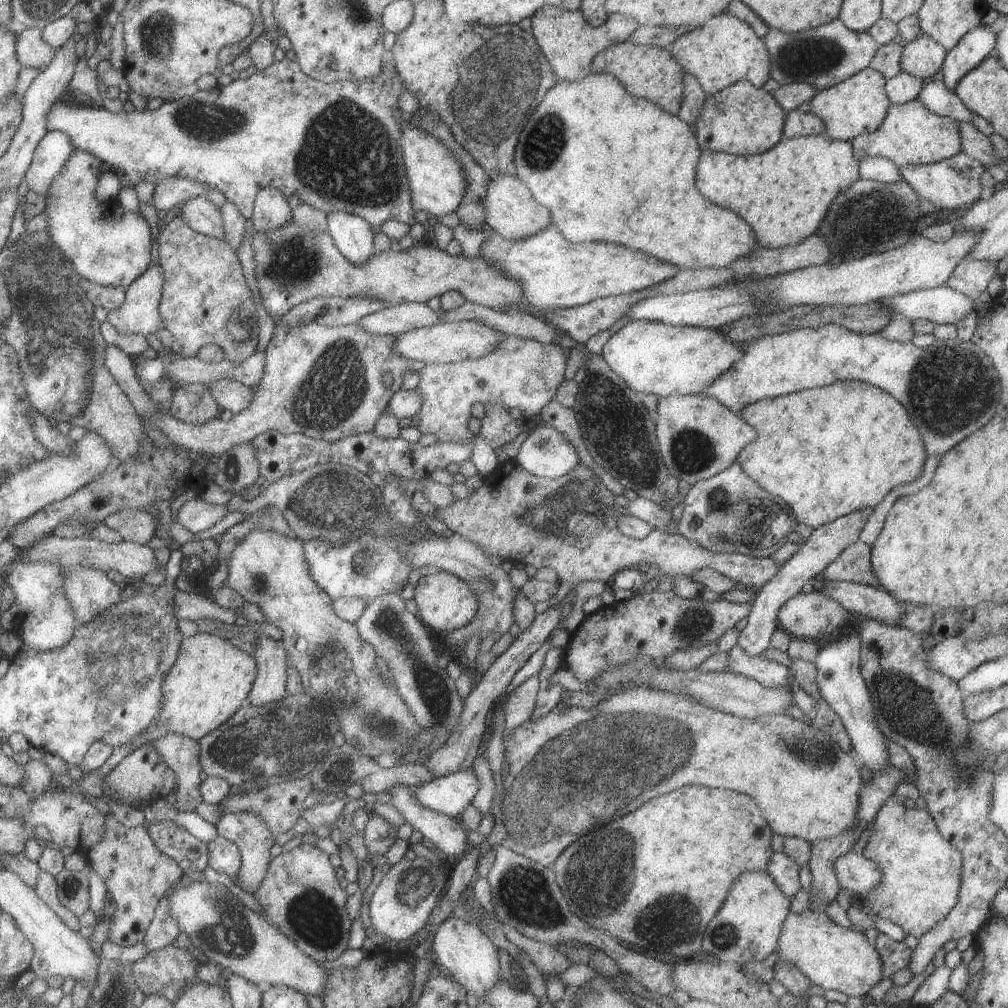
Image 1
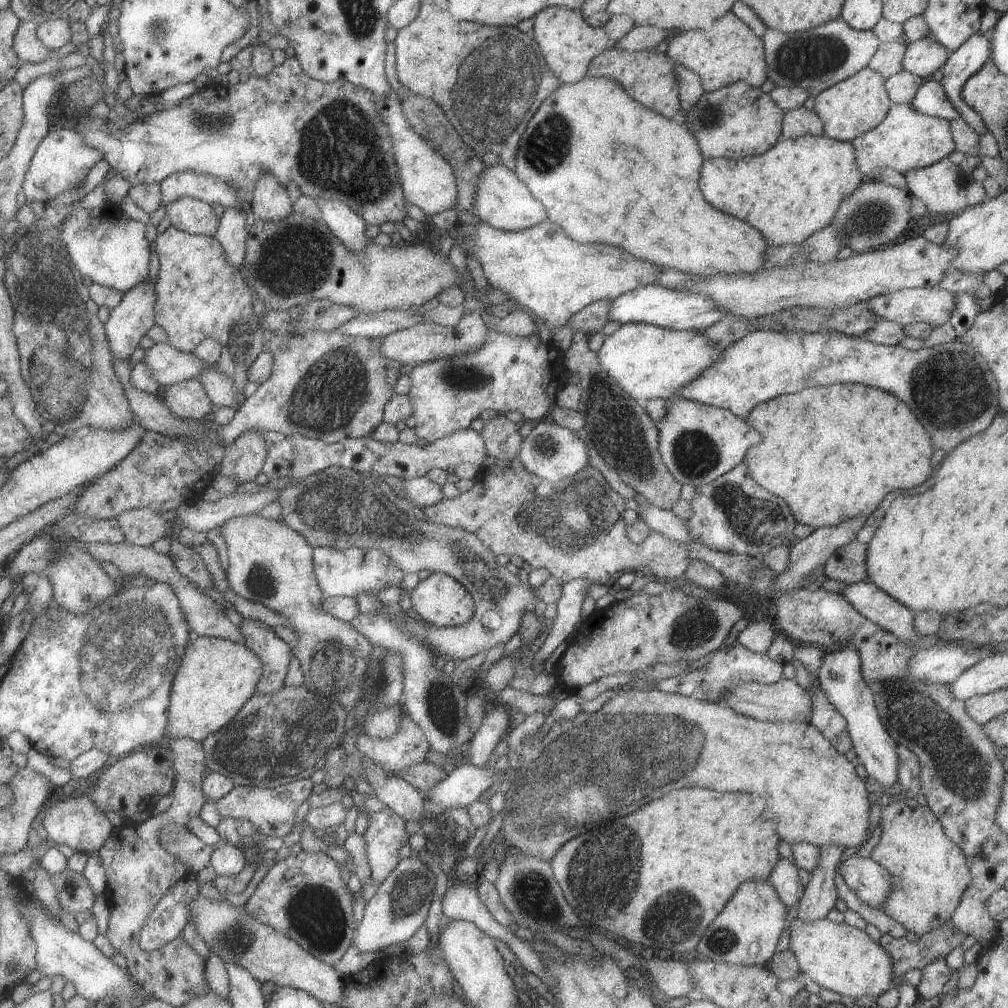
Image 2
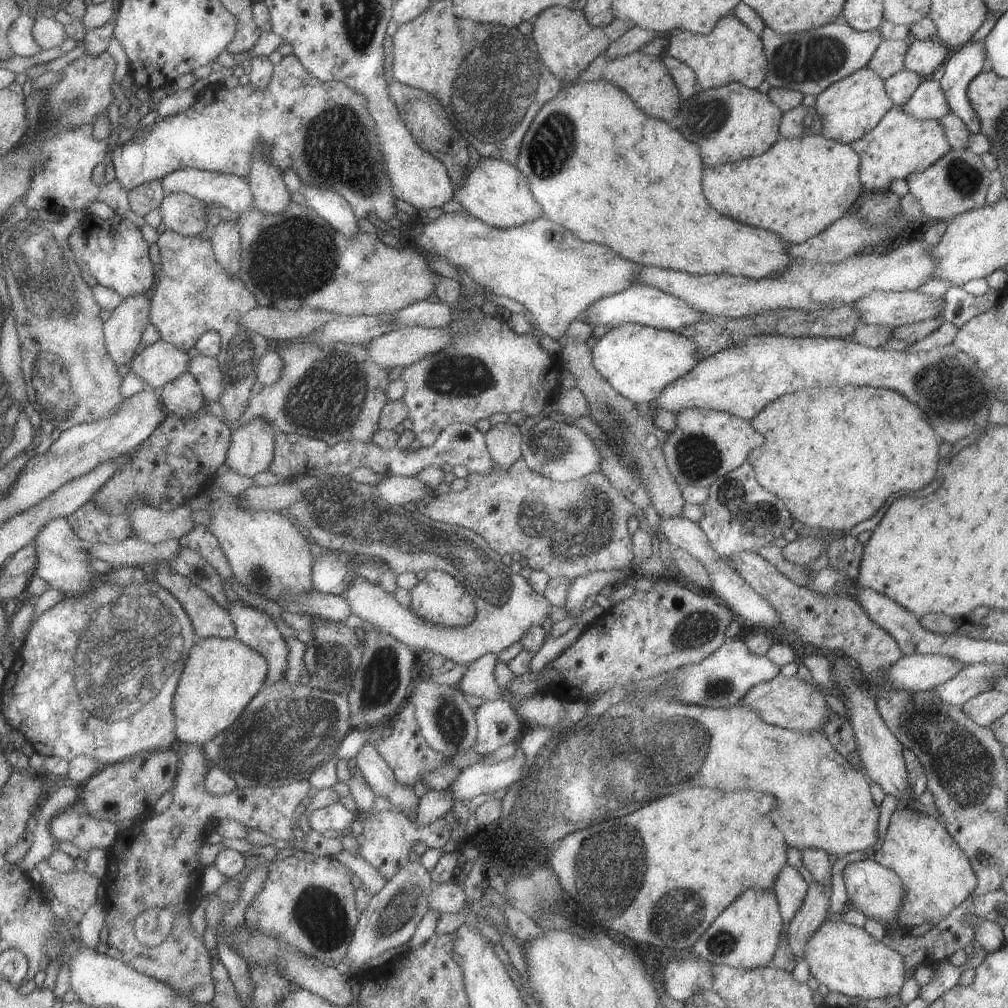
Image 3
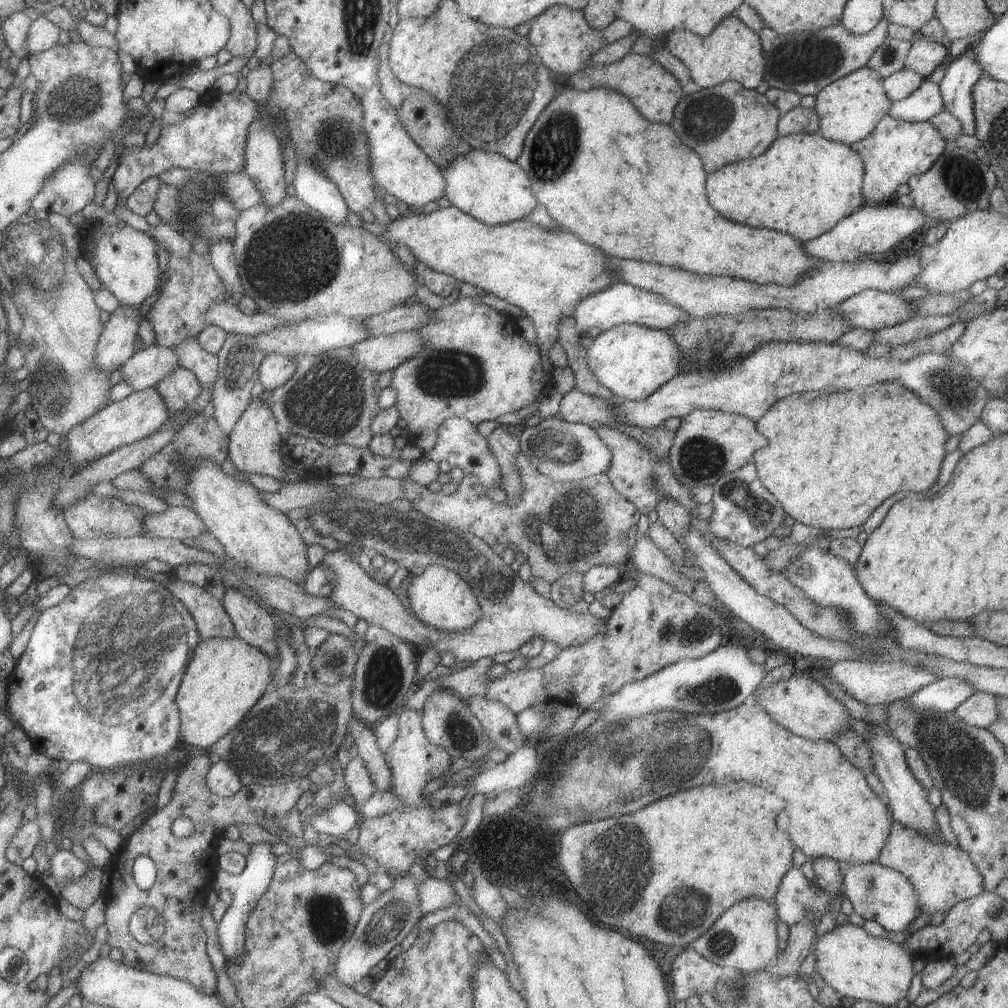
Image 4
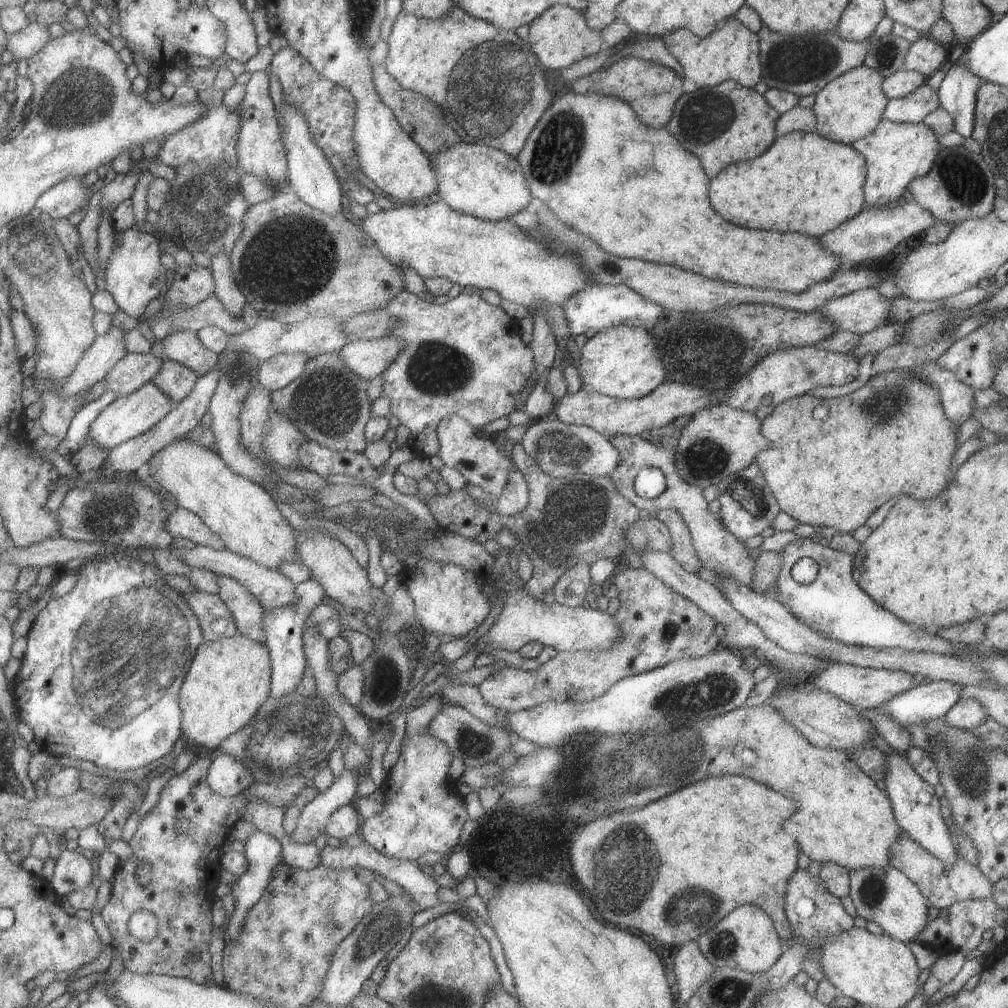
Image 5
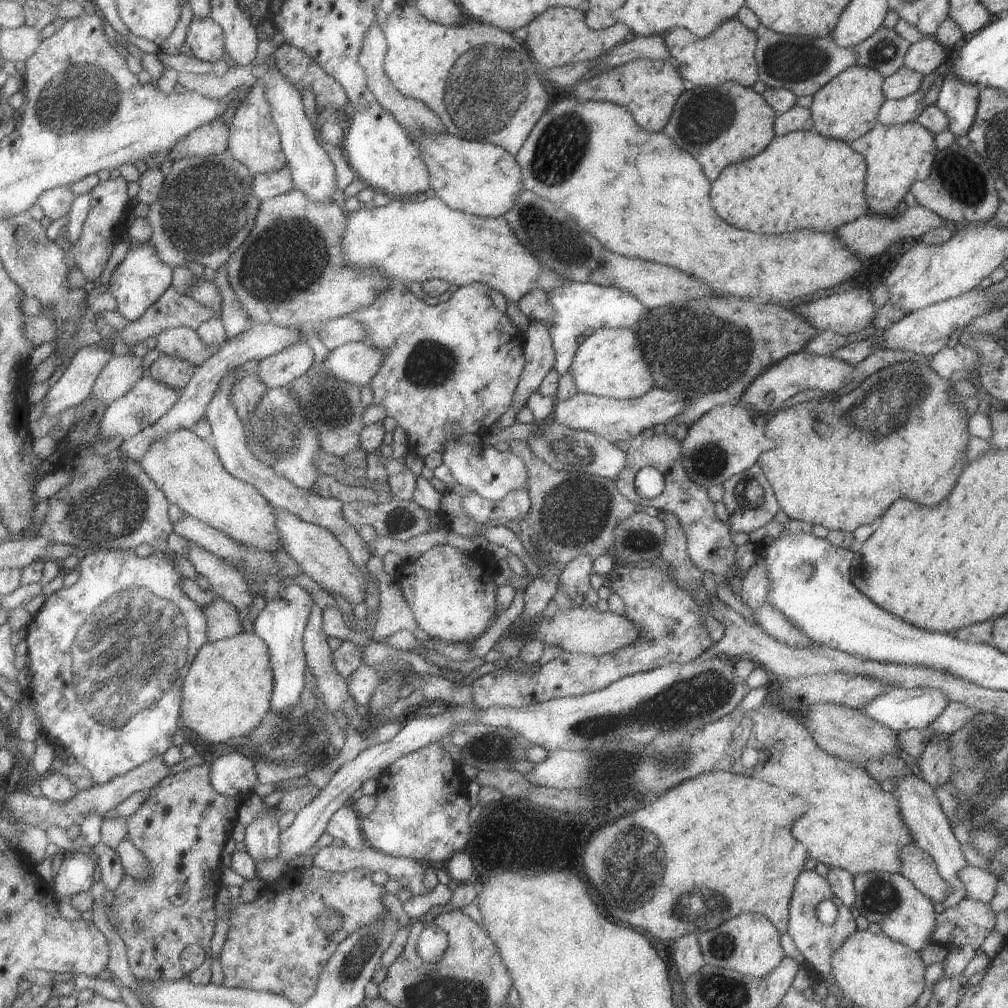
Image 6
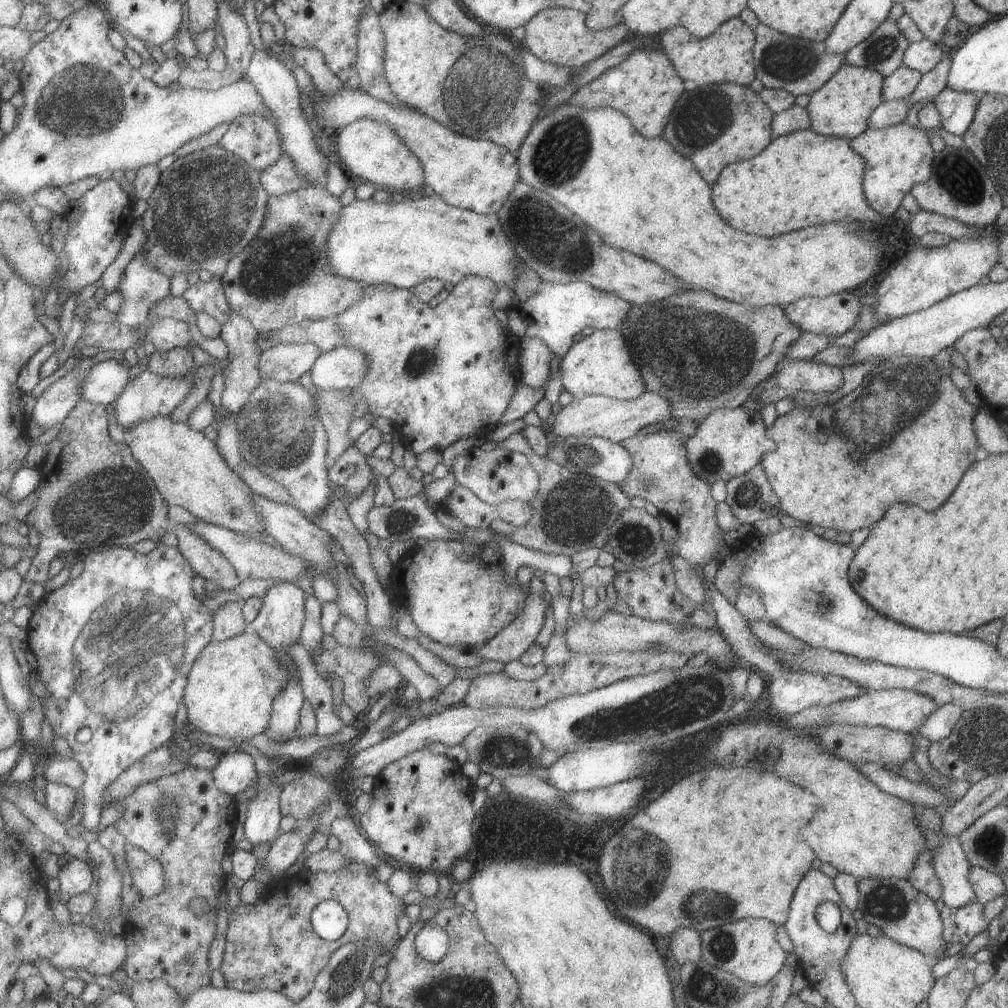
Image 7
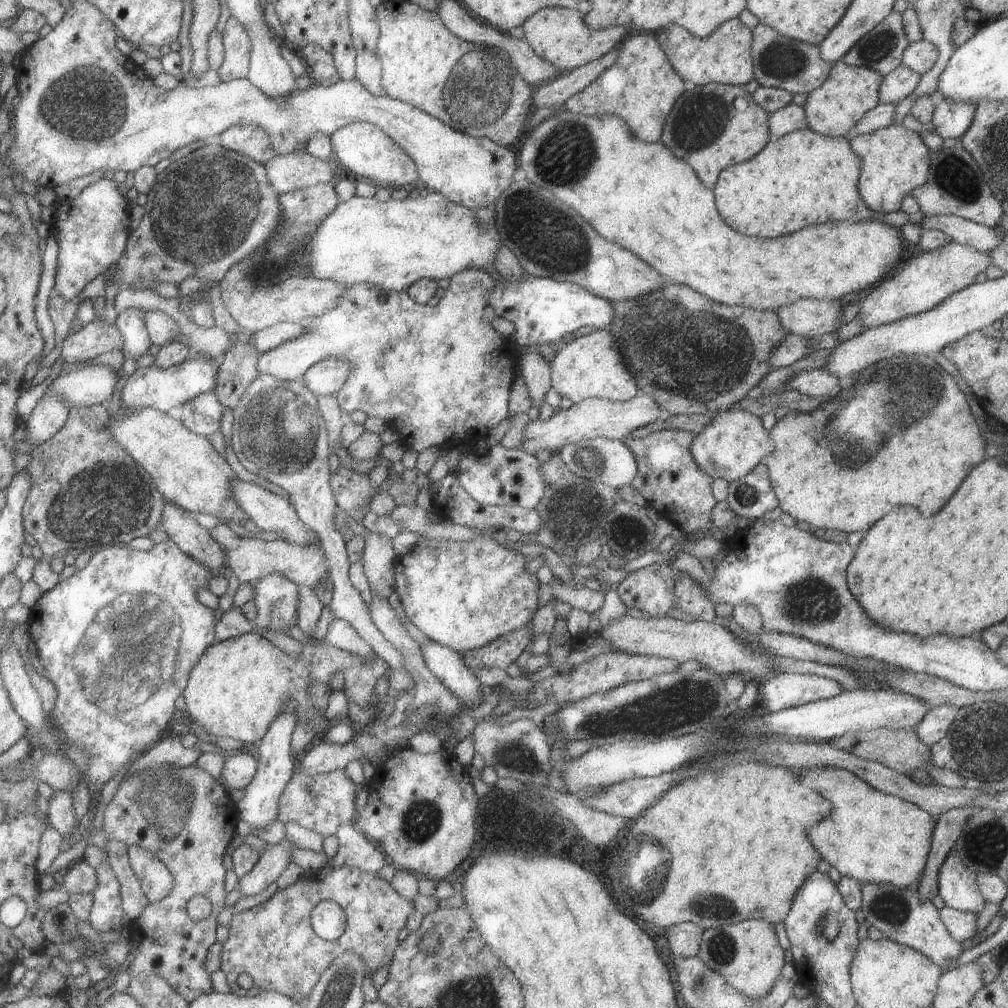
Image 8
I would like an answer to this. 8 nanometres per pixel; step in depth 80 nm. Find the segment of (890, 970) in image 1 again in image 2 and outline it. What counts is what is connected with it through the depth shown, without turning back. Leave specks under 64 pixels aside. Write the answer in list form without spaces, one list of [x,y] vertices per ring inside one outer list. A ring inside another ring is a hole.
[[[947,922],[922,934],[914,942],[907,941],[905,937],[896,939],[883,933],[877,943],[889,955],[892,976],[897,978],[909,969],[921,970],[940,956],[945,958],[953,948],[961,946],[964,937],[963,933],[951,929]]]

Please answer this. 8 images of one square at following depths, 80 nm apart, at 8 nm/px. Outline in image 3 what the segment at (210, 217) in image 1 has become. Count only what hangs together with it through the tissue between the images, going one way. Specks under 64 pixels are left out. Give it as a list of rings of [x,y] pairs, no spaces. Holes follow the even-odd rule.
[[[187,193],[164,194],[158,206],[163,224],[167,229],[183,236],[195,236],[205,230],[207,215],[204,204]]]

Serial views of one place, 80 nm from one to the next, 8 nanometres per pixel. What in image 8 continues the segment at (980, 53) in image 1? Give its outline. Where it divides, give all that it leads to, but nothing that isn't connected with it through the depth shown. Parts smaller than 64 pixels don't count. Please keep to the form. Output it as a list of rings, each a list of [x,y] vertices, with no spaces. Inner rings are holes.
[[[939,91],[931,96],[933,101],[932,119],[930,120],[935,134],[942,140],[960,138],[969,128],[976,104],[971,101],[954,101],[944,97]]]

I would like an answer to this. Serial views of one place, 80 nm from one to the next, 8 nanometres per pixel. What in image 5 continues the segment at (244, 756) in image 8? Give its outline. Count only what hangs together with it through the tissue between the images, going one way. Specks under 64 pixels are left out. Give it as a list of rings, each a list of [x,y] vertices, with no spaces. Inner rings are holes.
[[[218,755],[210,762],[206,776],[209,788],[224,797],[239,794],[254,782],[255,776],[238,760],[229,755]]]

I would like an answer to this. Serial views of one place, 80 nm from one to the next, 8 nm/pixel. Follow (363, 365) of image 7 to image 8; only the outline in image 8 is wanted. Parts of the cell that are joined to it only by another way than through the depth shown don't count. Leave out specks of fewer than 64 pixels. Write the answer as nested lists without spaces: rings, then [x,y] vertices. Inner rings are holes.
[[[335,357],[312,364],[300,380],[315,395],[334,395],[348,379],[350,364]]]

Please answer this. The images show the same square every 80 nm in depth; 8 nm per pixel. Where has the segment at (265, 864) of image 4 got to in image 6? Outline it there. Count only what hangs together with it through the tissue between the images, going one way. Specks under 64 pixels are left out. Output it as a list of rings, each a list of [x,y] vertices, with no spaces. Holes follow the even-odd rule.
[[[271,814],[268,816],[258,816],[251,824],[245,826],[243,844],[245,852],[257,862],[266,860],[268,862],[275,861],[279,854],[279,835],[280,831],[277,827],[277,818]]]

